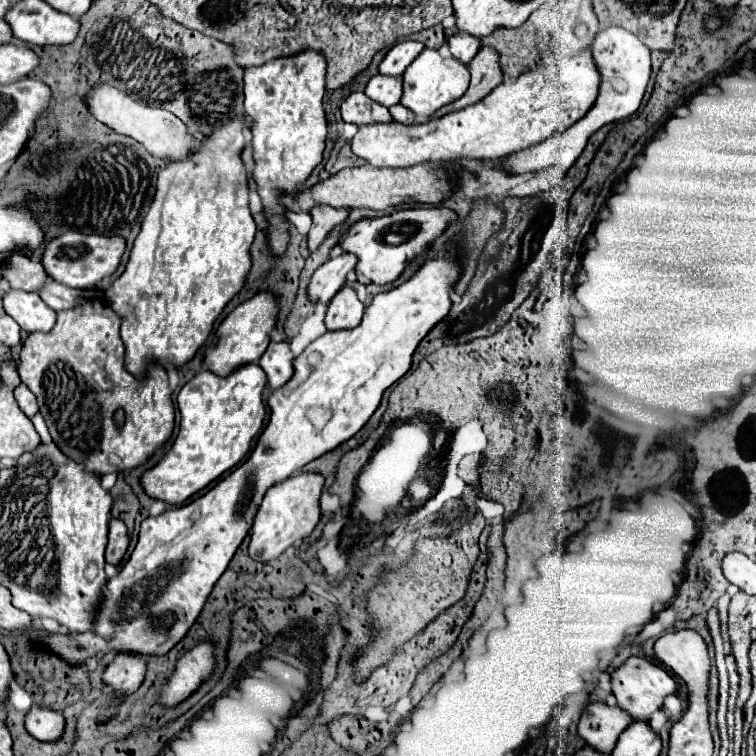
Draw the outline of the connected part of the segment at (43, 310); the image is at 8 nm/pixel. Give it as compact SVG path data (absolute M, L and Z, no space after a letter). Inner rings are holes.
M8 290L2 298L4 310L26 332L48 332L56 324L56 312L48 308L36 292Z

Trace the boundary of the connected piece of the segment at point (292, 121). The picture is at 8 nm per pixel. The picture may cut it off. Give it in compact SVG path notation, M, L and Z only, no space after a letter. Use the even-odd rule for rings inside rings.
M306 50L292 58L276 58L262 66L246 68L244 72L244 106L246 114L252 118L252 160L254 172L252 178L256 182L256 192L262 198L264 214L266 214L266 242L272 256L282 256L286 252L286 244L290 242L290 222L286 218L286 206L280 204L282 196L296 196L312 174L312 170L322 162L324 152L324 138L326 138L326 116L322 108L322 100L326 94L326 62L324 56Z

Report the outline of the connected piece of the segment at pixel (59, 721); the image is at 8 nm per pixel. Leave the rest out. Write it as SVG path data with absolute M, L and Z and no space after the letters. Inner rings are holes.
M32 704L30 712L24 718L26 732L42 742L54 742L64 732L64 718L60 712Z

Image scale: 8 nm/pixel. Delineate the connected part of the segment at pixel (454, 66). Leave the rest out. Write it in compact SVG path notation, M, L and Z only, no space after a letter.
M424 48L416 56L416 60L406 68L402 80L404 80L404 94L400 104L410 108L418 118L428 118L434 112L438 112L442 106L458 100L468 90L470 72L460 60L454 60L452 56L444 58L438 50Z

